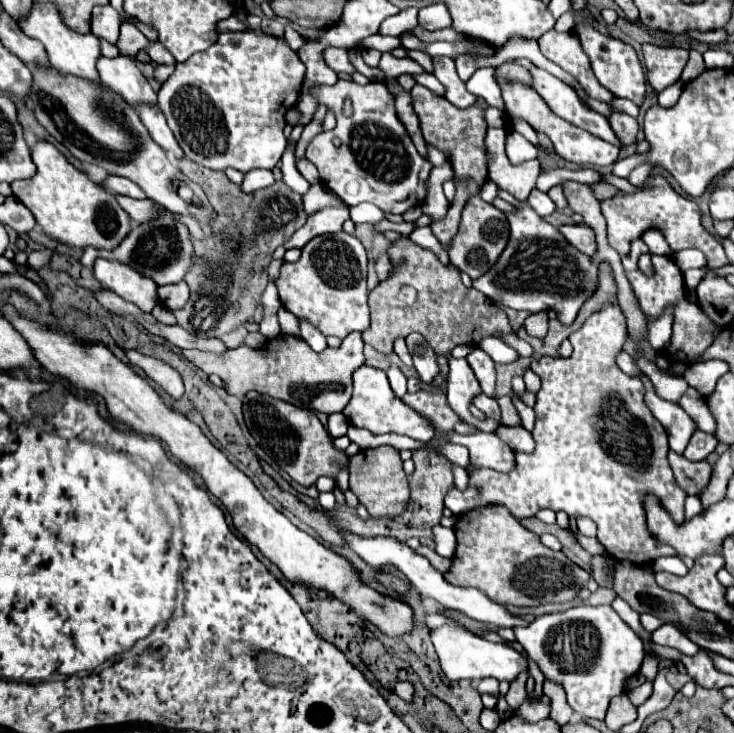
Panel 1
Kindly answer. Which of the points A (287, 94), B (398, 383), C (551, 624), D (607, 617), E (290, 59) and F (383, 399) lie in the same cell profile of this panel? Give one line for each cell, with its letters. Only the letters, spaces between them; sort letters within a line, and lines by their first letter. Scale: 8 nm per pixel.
A E
B
C D
F

